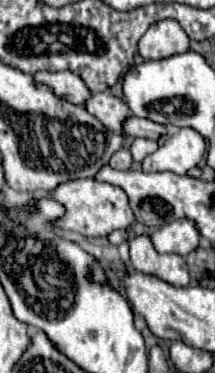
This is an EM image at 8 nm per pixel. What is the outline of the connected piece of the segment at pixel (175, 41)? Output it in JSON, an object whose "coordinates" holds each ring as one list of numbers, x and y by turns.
{"coordinates":[[161,20,147,28,139,40,139,54,145,60,161,60,189,50,189,36,175,20]]}

